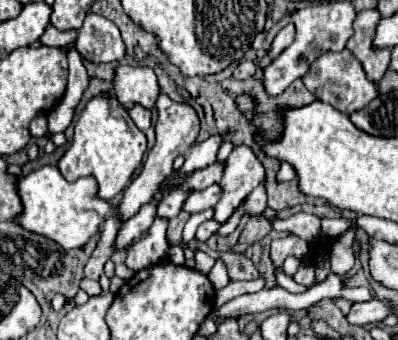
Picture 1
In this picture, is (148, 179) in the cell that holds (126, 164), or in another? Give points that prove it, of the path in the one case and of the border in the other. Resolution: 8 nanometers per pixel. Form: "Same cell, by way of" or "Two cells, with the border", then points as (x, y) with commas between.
Two cells, with the border (142, 167), (142, 163), (144, 163), (144, 159), (146, 157), (147, 152)

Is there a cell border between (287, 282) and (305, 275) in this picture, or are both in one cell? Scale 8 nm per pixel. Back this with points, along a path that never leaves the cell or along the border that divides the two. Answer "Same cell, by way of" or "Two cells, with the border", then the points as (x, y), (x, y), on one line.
Two cells, with the border (293, 277), (293, 280), (295, 280), (297, 284), (306, 286), (308, 289)

